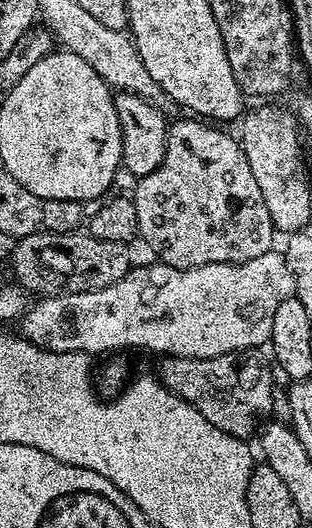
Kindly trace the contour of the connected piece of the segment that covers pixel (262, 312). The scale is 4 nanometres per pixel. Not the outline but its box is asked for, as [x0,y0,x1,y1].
[18,251,294,359]

